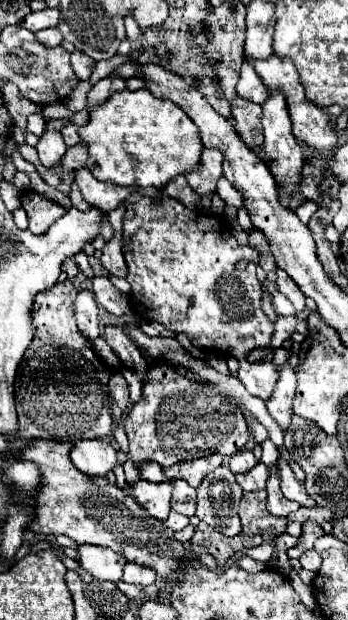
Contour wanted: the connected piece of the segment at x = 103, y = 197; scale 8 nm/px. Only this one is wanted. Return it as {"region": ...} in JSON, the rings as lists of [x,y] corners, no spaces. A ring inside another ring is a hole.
{"region":[[[78,169],[78,173],[76,173],[76,185],[80,187],[84,199],[92,207],[100,209],[102,213],[114,211],[132,193],[150,195],[150,197],[158,197],[160,195],[160,189],[156,189],[156,187],[142,189],[142,187],[116,187],[116,185],[106,185],[102,181],[94,179],[88,169]]]}

